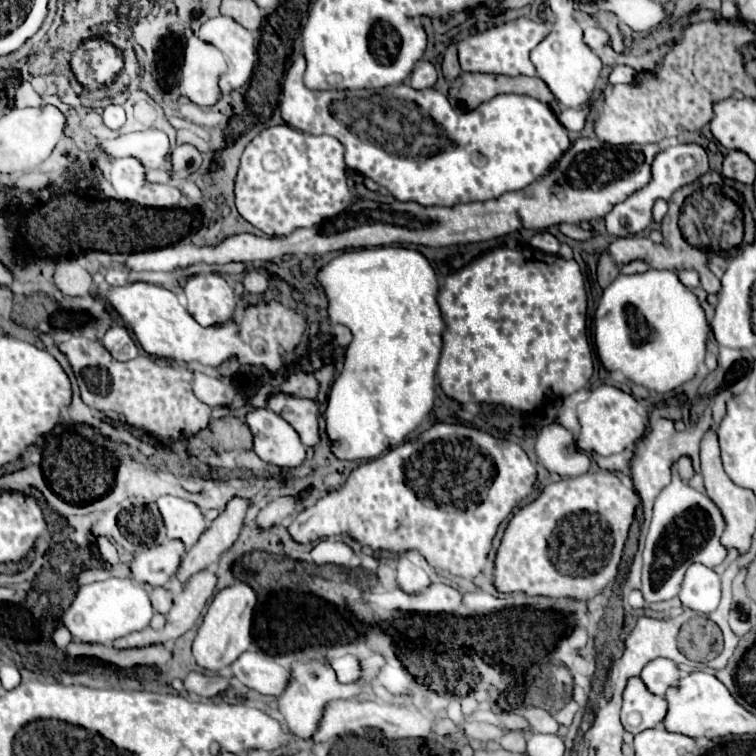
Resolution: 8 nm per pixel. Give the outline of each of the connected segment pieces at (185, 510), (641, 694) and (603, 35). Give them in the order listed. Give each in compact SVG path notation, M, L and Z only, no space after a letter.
M164 495L156 501L156 505L166 525L168 539L182 539L186 547L192 547L208 527L200 509L190 501Z
M640 677L628 679L622 697L622 725L632 735L652 729L664 721L668 703L662 697L650 693Z
M598 27L598 31L586 31L584 41L588 43L588 47L590 47L590 49L600 51L600 49L604 49L604 47L610 43L610 37L608 37L608 33L606 33L604 29L600 29L600 27Z

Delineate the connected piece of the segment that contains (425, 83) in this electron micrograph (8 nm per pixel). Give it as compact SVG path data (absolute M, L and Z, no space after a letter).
M418 61L418 65L414 67L414 73L410 75L410 85L414 89L428 89L436 83L436 69L432 63L428 61Z

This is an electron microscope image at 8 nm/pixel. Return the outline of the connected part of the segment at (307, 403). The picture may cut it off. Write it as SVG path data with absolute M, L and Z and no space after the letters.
M278 393L268 399L268 405L282 419L292 423L302 443L314 447L320 441L318 433L318 403L312 399L294 399L290 395Z

